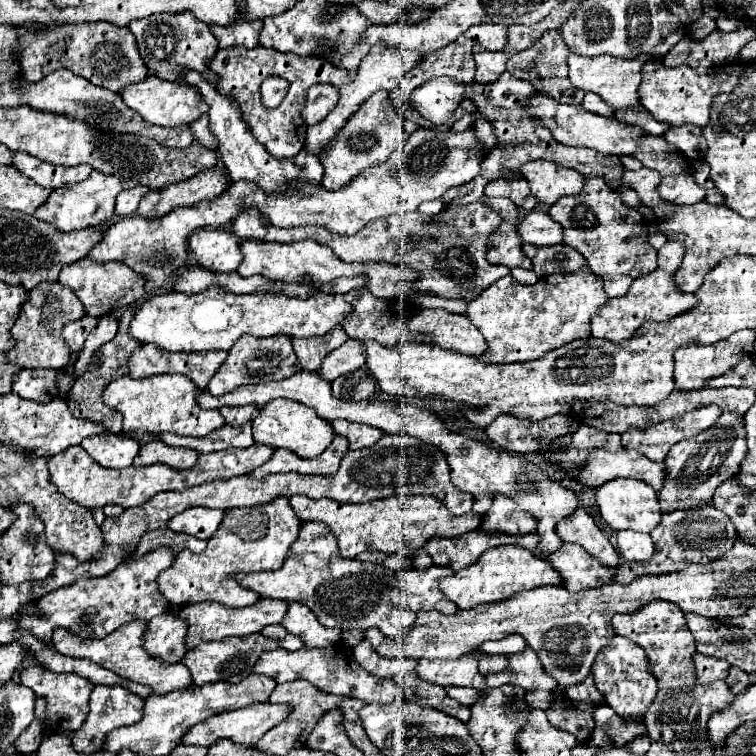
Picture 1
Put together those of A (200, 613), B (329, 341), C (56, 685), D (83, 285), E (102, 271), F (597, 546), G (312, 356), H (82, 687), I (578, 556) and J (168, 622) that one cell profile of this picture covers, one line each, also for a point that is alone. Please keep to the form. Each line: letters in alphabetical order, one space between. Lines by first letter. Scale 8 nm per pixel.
A
B G
C H
D E
F
I
J

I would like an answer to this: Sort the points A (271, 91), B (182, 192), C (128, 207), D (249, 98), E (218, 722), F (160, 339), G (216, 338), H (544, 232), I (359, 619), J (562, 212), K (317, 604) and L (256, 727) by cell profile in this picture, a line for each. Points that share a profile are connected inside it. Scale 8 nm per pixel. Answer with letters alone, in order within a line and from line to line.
A
B
C
D
E L
F G
H
I K
J

